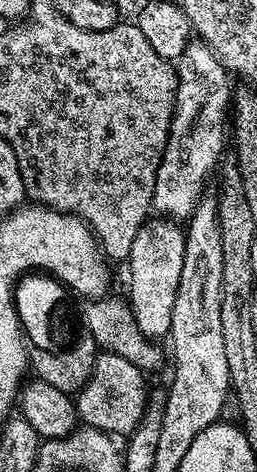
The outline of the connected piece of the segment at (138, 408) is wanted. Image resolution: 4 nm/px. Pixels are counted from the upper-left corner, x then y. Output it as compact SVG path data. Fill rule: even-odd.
M99 351L90 380L76 394L78 418L83 425L98 428L115 438L128 438L140 426L148 407L143 369L115 352Z

